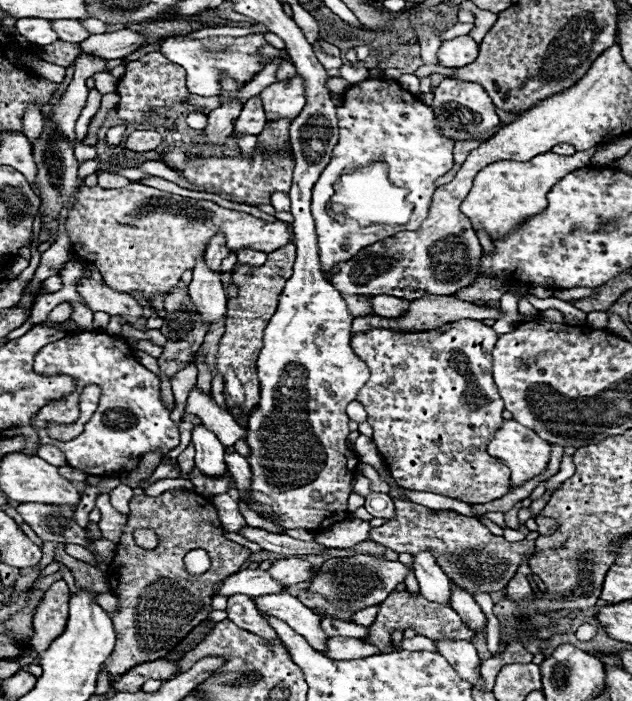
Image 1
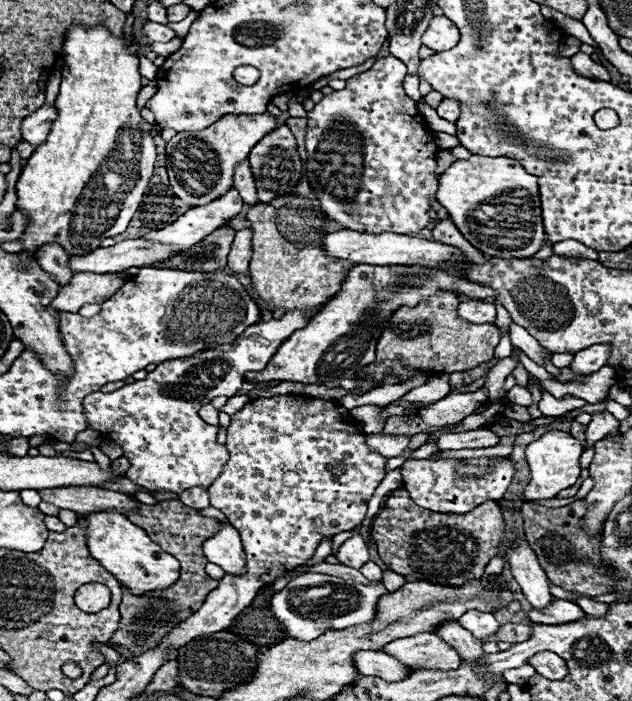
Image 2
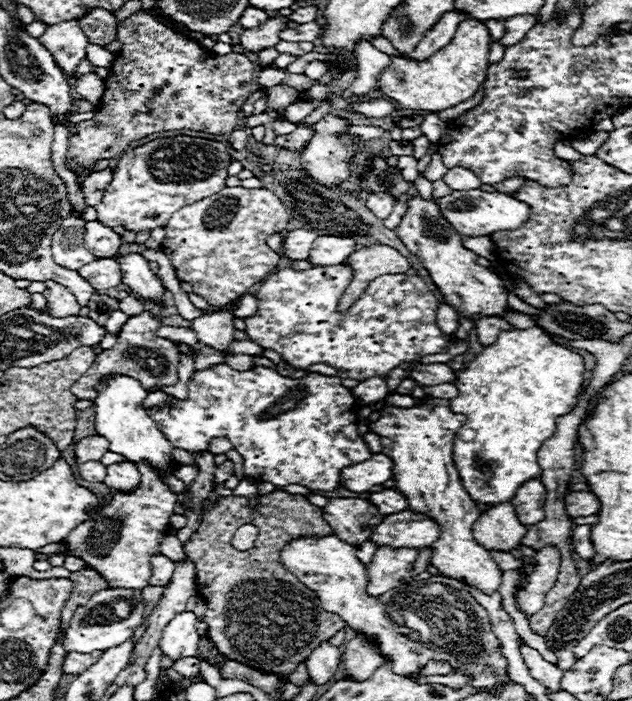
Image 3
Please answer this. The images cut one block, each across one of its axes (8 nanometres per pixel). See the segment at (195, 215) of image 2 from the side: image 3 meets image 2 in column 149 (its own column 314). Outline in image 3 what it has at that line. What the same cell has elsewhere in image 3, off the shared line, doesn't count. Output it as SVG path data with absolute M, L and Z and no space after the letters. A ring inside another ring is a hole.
M292 230L284 238L284 256L292 262L296 260L308 260L308 252L312 248L312 242L316 240L316 234L310 230Z

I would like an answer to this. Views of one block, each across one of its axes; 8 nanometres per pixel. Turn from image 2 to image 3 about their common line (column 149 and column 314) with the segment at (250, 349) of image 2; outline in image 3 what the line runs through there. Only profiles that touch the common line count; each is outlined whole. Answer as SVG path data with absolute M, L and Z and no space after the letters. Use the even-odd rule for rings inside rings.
M222 362L194 372L186 400L172 398L170 406L148 408L148 414L152 414L152 420L174 448L192 454L204 452L212 438L228 438L234 450L244 458L244 474L256 482L270 482L278 488L300 484L310 490L334 490L340 488L340 470L344 466L364 462L372 456L364 438L356 430L356 404L352 390L344 388L338 376L310 374L302 380L292 380L280 376L272 368L254 366L246 372L238 372Z

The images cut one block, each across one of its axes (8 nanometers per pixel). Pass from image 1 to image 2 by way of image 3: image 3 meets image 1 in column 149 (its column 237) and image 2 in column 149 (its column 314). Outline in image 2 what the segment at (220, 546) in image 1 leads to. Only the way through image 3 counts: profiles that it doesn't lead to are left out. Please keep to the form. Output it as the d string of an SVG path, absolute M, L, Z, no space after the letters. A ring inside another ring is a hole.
M164 500L154 506L146 506L138 502L138 510L128 514L128 518L136 526L142 526L156 544L160 544L164 550L168 550L168 554L176 556L182 562L178 582L166 590L148 592L144 596L132 596L128 594L130 590L124 590L124 598L120 604L120 612L122 612L120 628L114 632L110 642L116 644L116 652L120 652L122 658L130 660L140 656L140 652L154 648L164 638L166 632L170 632L174 626L184 622L188 616L192 616L204 604L206 596L218 586L218 580L212 580L204 572L208 560L204 558L202 544L212 534L216 534L216 530L220 530L220 522L198 514L198 510L184 506L180 500Z

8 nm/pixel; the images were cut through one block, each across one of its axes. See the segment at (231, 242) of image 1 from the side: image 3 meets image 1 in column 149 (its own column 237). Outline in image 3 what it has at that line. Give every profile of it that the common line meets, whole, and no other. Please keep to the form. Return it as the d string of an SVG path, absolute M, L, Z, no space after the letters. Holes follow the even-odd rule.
M226 186L218 194L212 194L196 204L182 206L168 220L162 252L170 258L178 280L188 282L194 294L202 296L210 306L226 306L230 302L236 302L246 290L266 280L276 270L280 256L272 248L268 248L266 238L282 232L286 224L288 224L288 212L280 202L280 198L276 198L270 190Z

